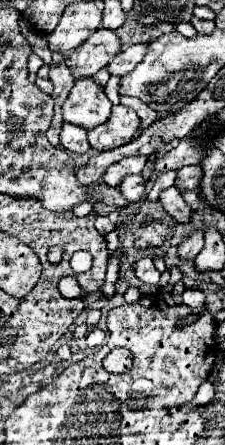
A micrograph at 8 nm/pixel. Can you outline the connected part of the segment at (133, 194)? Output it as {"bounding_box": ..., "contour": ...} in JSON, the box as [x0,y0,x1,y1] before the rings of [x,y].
{"bounding_box":[119,174,145,202],"contour":[[[131,174],[131,176],[125,176],[119,184],[119,190],[121,194],[125,196],[125,200],[129,202],[137,202],[143,198],[143,192],[145,192],[145,180],[143,176],[139,174]]]}

